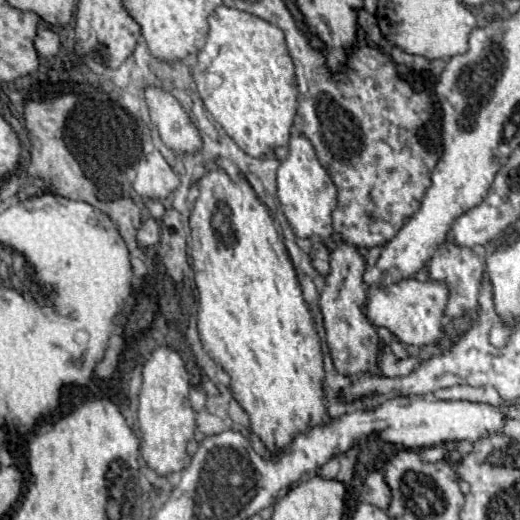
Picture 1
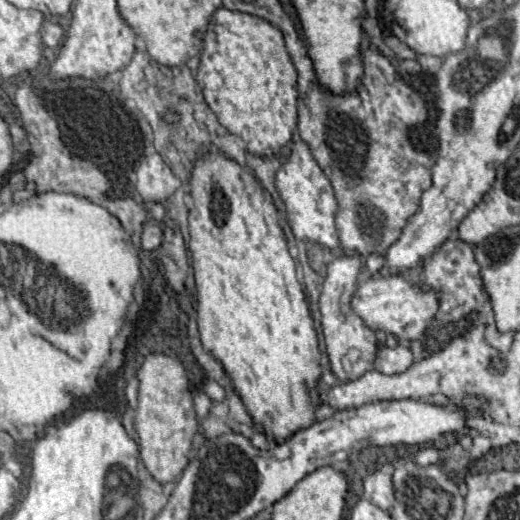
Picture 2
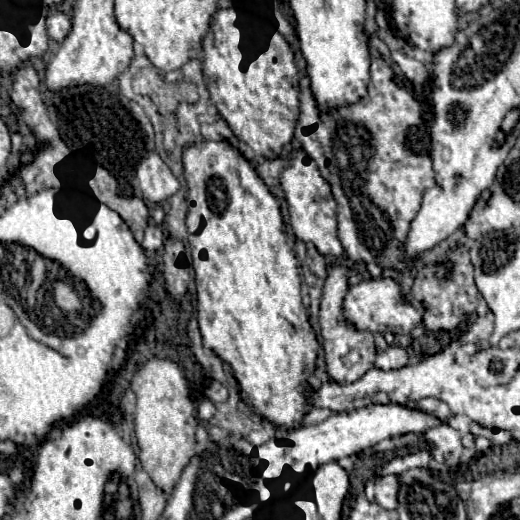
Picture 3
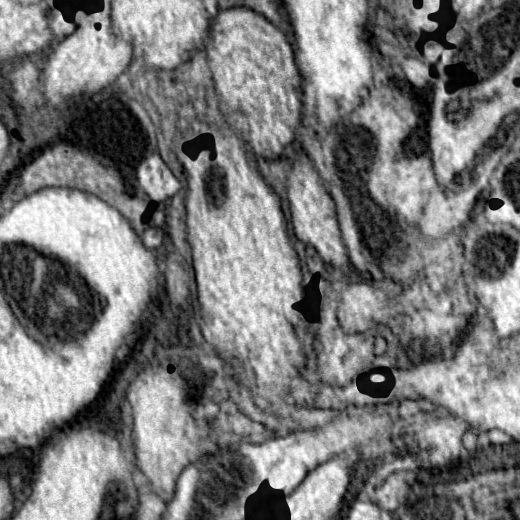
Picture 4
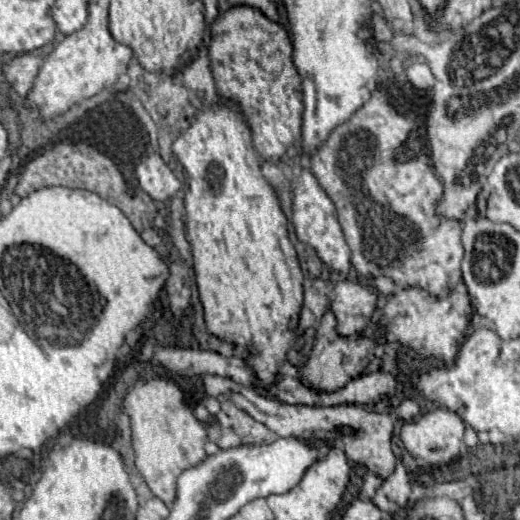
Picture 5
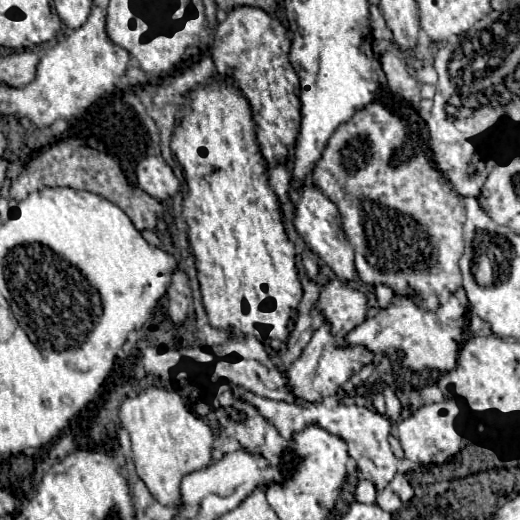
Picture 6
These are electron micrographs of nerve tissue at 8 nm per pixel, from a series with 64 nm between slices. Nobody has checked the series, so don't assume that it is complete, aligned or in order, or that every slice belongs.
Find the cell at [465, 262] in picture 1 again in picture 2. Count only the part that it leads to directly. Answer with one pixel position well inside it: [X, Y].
[452, 270]

